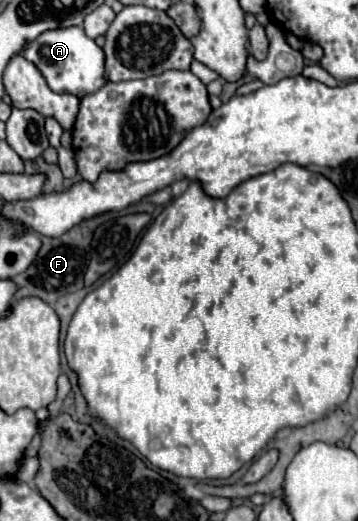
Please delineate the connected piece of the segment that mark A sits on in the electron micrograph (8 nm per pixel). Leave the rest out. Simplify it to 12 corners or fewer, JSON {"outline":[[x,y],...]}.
{"outline":[[79,26],[25,44],[49,88],[85,96],[105,84],[103,50]]}

